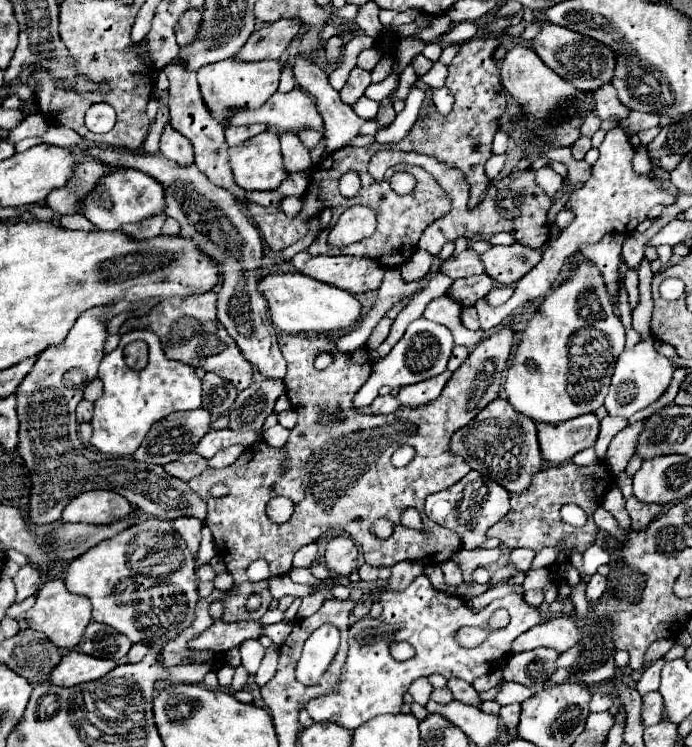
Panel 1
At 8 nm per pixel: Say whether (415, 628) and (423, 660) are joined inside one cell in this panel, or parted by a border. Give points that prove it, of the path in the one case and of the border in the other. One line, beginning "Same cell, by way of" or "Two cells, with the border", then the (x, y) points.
Same cell, by way of (418, 644)

